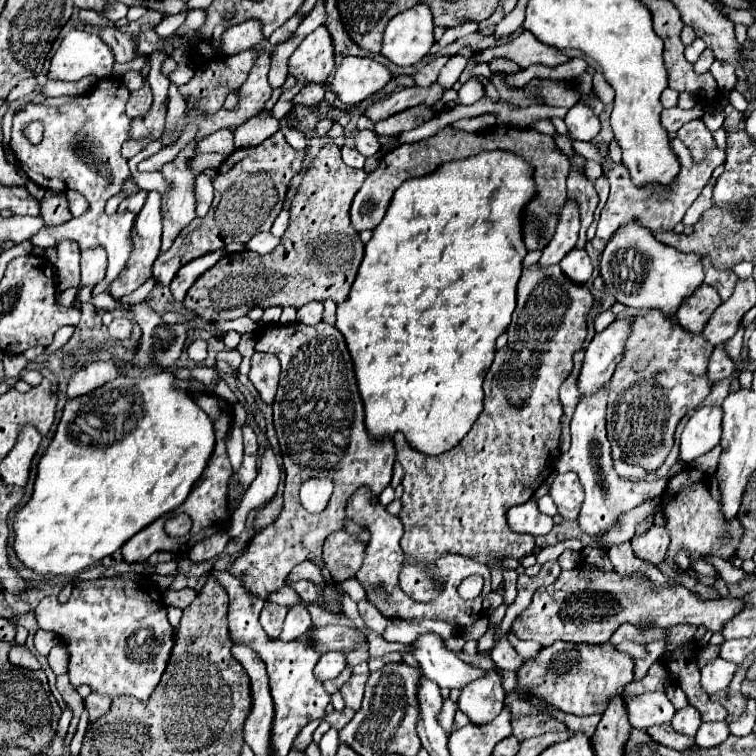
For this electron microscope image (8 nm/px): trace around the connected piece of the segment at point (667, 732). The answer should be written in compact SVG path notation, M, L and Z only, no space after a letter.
M655 725L655 727L649 727L647 733L649 733L657 743L665 743L665 745L671 747L671 749L687 751L689 747L697 747L697 743L693 741L693 737L681 735L681 733L677 733L677 731L675 731L673 727L669 727L669 725Z

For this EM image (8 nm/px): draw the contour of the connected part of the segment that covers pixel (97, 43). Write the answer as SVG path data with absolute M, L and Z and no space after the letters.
M75 29L61 41L57 53L53 55L49 79L79 81L87 75L103 79L111 75L113 63L113 51L99 35Z

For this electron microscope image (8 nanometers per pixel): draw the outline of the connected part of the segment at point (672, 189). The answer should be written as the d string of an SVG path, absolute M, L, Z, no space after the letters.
M673 139L671 149L681 163L681 171L677 173L673 183L659 185L659 187L649 187L649 185L637 187L637 185L633 185L633 181L629 179L629 173L625 171L623 161L615 163L611 157L605 157L603 171L609 177L611 193L609 193L605 207L601 209L601 219L597 223L597 237L601 237L603 241L609 241L611 235L617 231L617 227L627 223L627 221L637 221L639 225L649 227L651 231L673 231L673 227L683 219L685 211L691 207L691 203L701 193L701 189L709 183L713 169L719 167L719 163L723 163L723 161L717 155L713 155L703 163L693 163L689 149L681 143L681 139Z

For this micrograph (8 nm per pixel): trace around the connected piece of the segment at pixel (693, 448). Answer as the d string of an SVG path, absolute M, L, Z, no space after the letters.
M699 407L681 434L679 457L691 463L711 451L721 439L721 407Z

